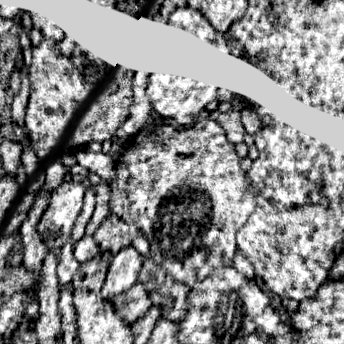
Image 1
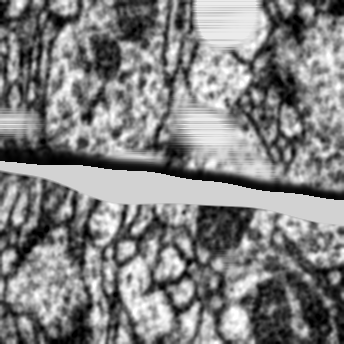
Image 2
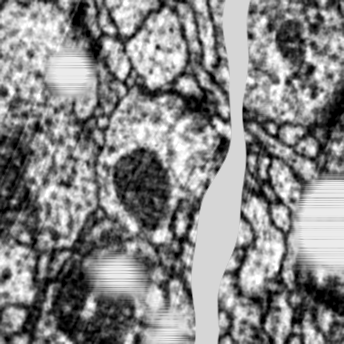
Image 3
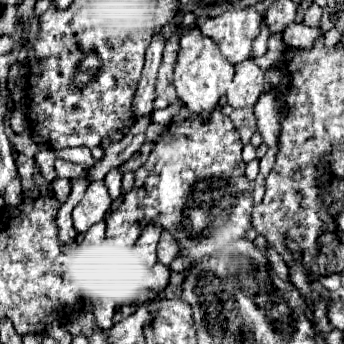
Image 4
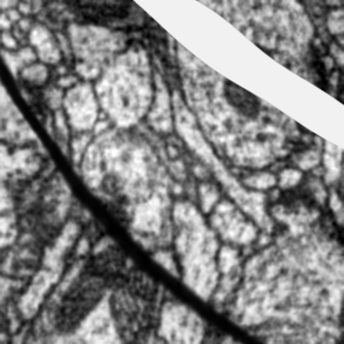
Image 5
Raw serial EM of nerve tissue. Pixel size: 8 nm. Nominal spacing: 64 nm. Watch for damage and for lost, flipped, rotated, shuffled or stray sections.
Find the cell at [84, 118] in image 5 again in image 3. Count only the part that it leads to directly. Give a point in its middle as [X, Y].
[110, 50]

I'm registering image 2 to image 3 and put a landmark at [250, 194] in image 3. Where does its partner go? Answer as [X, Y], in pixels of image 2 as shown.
[153, 219]

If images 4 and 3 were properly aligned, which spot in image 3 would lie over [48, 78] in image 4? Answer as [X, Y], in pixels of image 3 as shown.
[330, 58]

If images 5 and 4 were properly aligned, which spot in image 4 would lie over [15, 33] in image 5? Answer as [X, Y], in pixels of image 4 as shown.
[307, 13]

